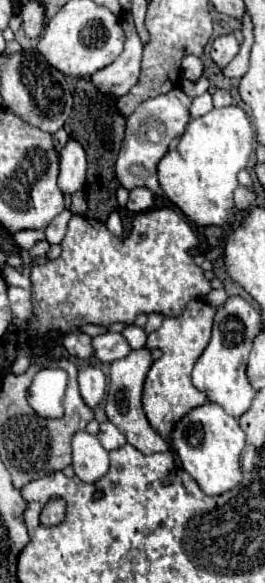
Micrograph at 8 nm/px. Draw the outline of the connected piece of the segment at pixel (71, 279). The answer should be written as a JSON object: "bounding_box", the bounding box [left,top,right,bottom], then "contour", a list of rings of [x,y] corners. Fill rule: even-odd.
{"bounding_box":[22,207,212,355],"contour":[[[174,207],[150,209],[146,213],[140,213],[134,221],[134,231],[131,231],[126,239],[112,235],[106,229],[106,225],[100,221],[90,221],[82,215],[72,215],[66,237],[62,239],[62,255],[54,261],[46,261],[42,265],[32,267],[30,291],[32,291],[34,317],[26,321],[22,331],[28,347],[34,353],[38,351],[42,355],[50,343],[56,343],[60,335],[70,331],[70,321],[112,325],[116,321],[132,323],[140,313],[146,313],[146,315],[158,313],[162,317],[180,315],[180,311],[184,311],[188,301],[204,299],[212,291],[210,279],[204,277],[202,267],[198,267],[190,257],[190,249],[194,249],[198,243],[200,243],[200,237],[196,227]],[[50,331],[56,331],[58,335],[54,339],[46,337]]]}

